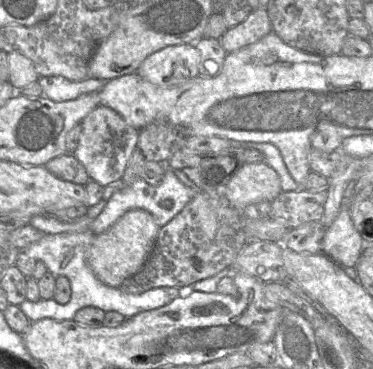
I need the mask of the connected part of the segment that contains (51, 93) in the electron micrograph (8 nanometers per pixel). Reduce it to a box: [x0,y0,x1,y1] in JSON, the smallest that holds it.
[38,76,107,101]

